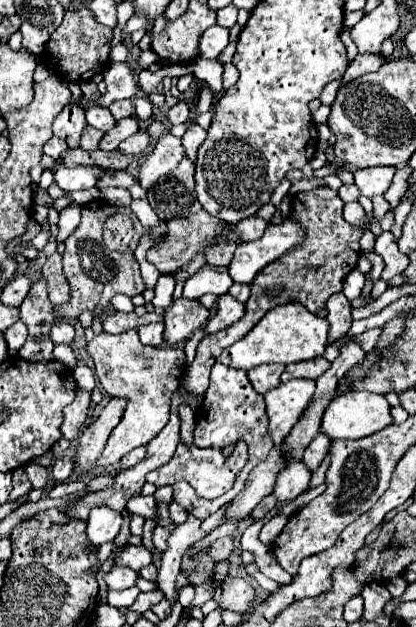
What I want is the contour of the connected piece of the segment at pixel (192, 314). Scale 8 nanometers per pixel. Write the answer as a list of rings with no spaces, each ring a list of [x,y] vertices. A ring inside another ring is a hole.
[[[174,300],[172,306],[164,314],[164,340],[168,344],[178,344],[184,342],[186,338],[192,336],[192,332],[208,320],[210,312],[198,302],[198,300]]]

